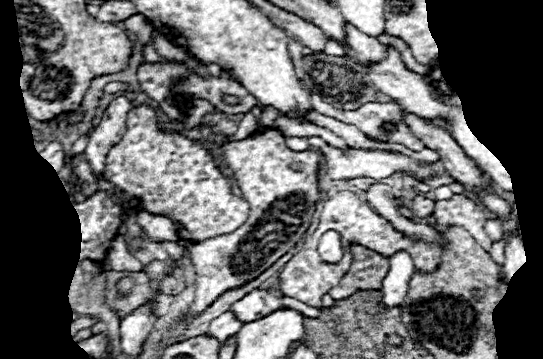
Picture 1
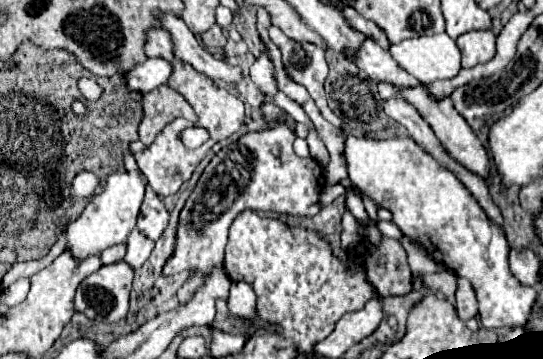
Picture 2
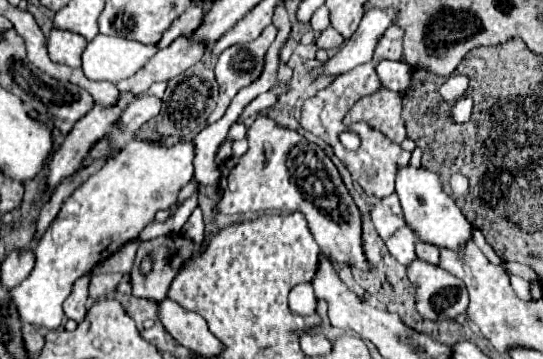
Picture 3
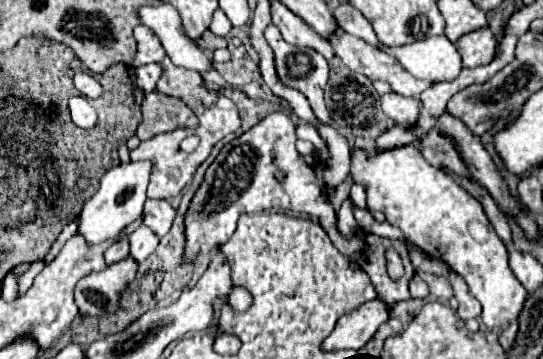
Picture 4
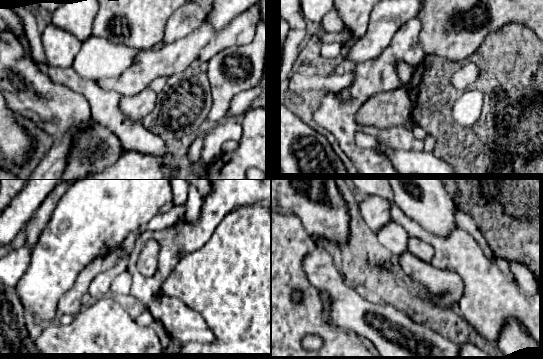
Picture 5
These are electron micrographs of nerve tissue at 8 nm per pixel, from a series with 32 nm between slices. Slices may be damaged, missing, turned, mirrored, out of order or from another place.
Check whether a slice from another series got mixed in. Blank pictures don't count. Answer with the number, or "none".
none

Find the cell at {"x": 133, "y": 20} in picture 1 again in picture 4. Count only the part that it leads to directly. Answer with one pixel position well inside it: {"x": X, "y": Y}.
{"x": 439, "y": 288}

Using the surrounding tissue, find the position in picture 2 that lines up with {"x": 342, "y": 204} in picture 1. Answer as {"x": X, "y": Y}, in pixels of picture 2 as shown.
{"x": 233, "y": 115}

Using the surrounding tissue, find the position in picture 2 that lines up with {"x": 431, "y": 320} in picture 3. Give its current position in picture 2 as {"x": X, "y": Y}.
{"x": 111, "y": 320}

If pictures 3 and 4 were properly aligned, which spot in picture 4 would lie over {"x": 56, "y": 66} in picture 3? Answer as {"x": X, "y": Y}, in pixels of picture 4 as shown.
{"x": 486, "y": 66}

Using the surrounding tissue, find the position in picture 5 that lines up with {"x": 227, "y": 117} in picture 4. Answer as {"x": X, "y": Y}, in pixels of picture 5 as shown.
{"x": 324, "y": 110}

